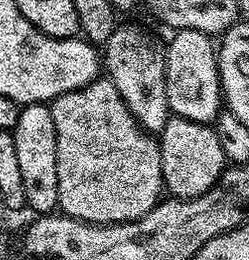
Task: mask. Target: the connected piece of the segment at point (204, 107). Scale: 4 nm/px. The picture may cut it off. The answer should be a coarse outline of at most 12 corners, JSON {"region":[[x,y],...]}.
{"region":[[177,30],[165,46],[172,115],[214,123],[224,105],[216,43]]}

